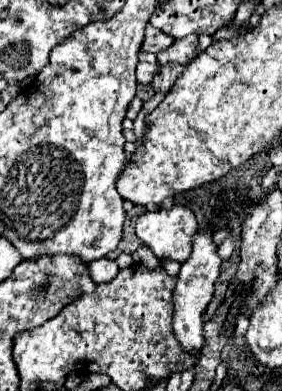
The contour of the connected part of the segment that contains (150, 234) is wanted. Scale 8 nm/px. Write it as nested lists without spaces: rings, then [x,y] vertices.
[[[186,205],[146,211],[136,221],[138,239],[148,245],[156,257],[184,263],[190,257],[190,243],[198,231],[194,213]]]

